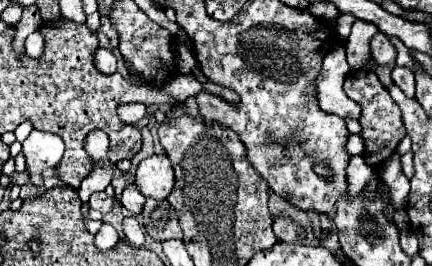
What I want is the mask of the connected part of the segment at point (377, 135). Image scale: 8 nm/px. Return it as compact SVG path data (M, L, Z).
M349 72L347 80L345 80L345 94L351 100L359 102L363 108L359 122L363 126L361 136L365 140L365 158L371 166L379 168L383 164L383 160L387 160L395 152L397 144L405 136L405 124L401 120L401 110L391 100L387 88L379 82L377 74L373 74L373 72Z

